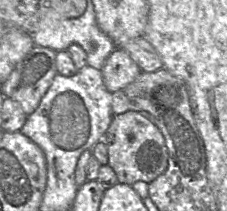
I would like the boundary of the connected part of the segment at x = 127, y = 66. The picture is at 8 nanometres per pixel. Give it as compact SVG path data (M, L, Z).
M115 48L100 69L104 84L112 94L132 83L141 70L122 48Z

